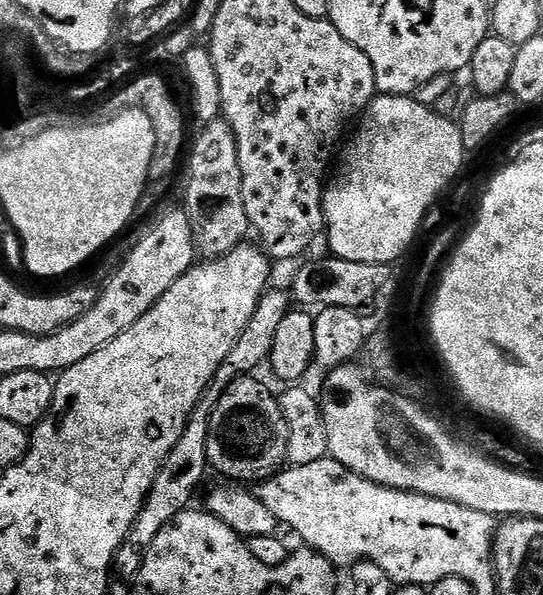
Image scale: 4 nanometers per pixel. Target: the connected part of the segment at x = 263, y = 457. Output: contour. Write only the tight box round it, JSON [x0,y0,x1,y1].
[206,377,288,485]

